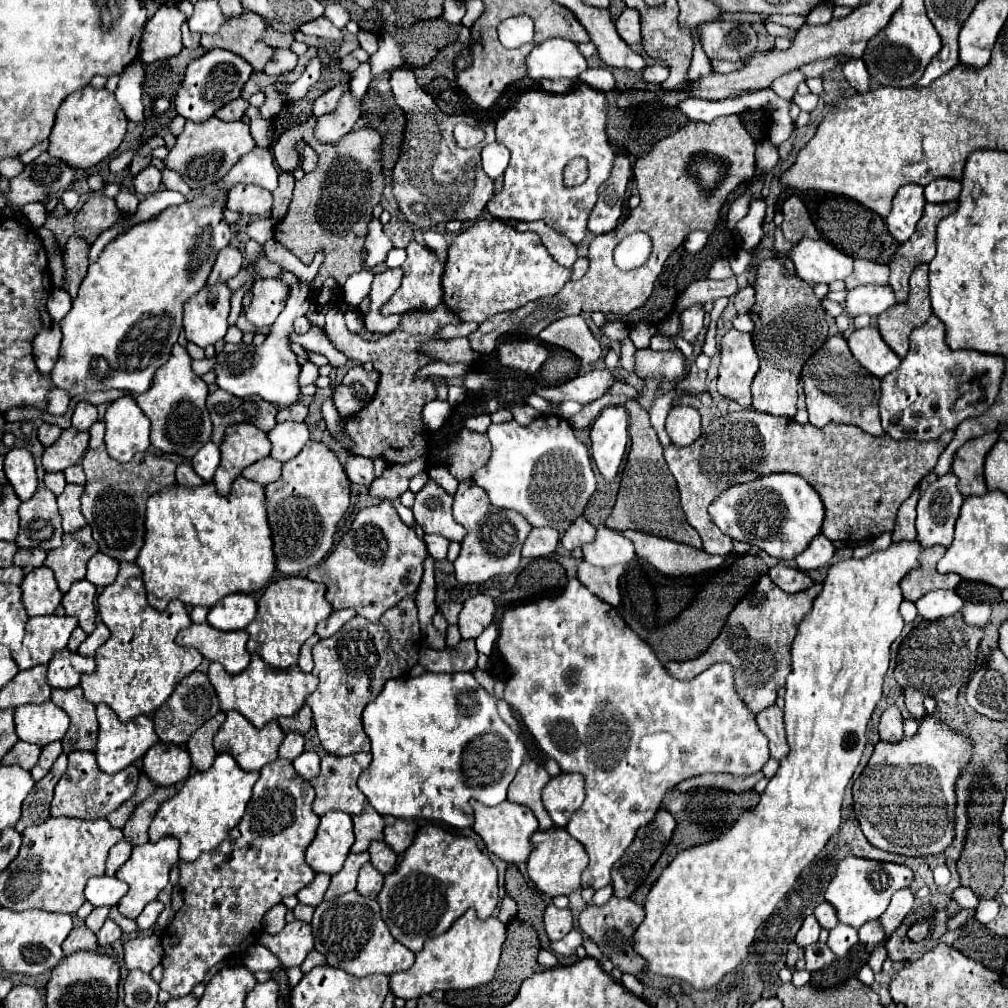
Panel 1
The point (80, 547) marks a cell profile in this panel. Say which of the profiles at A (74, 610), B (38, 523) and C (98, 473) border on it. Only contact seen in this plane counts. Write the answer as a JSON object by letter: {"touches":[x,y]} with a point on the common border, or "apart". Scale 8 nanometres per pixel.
{"A":{"touches":[73,583]},"B":{"touches":[59,546]},"C":{"touches":[93,536]}}

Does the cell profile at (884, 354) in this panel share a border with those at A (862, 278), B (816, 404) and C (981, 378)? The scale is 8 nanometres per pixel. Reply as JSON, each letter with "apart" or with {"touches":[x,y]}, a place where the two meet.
{"A":"apart","B":{"touches":[858,361]},"C":{"touches":[893,370]}}

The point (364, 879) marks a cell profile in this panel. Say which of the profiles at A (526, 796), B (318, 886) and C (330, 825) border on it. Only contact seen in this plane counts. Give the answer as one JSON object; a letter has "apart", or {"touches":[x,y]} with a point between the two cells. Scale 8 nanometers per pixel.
{"A":"apart","B":"apart","C":"apart"}

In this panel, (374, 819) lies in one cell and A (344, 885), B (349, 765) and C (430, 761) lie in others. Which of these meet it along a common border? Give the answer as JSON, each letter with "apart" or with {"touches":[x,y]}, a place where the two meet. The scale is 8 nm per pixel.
{"A":{"touches":[358,853]},"B":{"touches":[359,812]},"C":{"touches":[375,809]}}

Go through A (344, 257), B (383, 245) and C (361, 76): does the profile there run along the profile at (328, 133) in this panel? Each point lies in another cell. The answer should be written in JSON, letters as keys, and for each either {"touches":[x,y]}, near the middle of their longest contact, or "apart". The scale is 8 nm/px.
{"A":{"touches":[331,143]},"B":"apart","C":{"touches":[352,97]}}

